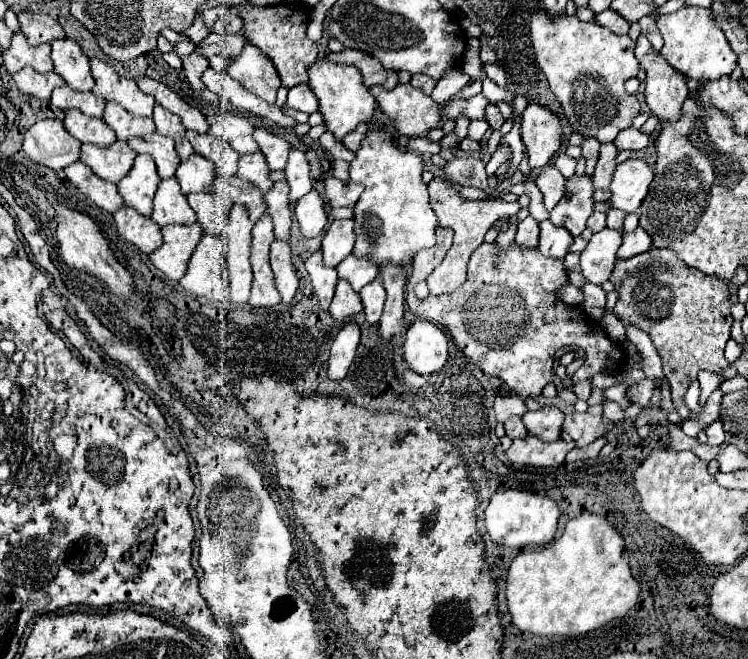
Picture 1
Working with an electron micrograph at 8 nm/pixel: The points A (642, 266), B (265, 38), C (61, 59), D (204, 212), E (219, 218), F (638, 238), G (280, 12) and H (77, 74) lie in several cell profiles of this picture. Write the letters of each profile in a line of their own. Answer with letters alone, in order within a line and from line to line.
A
B G
C H
D E
F

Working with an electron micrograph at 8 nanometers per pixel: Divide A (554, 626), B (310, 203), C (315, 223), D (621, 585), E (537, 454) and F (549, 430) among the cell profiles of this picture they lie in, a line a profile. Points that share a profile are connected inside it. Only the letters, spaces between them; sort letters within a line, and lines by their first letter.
A D
B C
E
F

